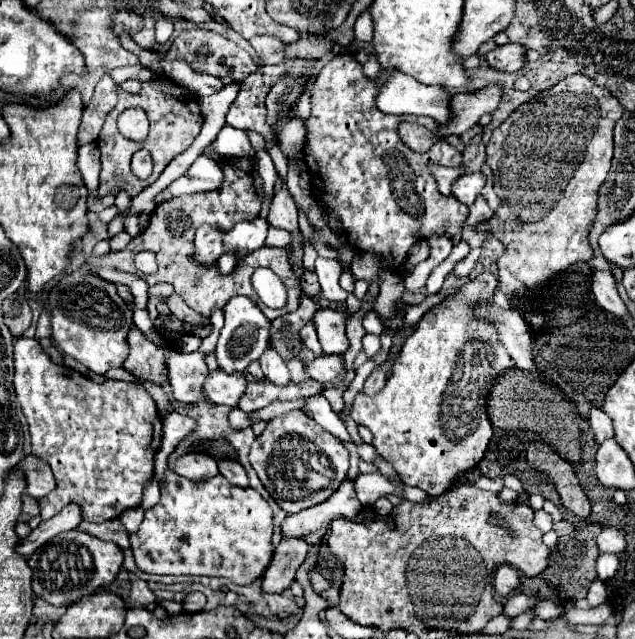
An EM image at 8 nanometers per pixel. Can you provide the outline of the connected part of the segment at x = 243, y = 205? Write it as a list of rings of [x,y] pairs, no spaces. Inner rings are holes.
[[[220,159],[218,165],[224,171],[224,181],[216,191],[182,195],[178,199],[172,199],[172,201],[166,201],[166,203],[158,205],[156,211],[150,215],[150,225],[144,231],[144,237],[132,239],[130,245],[124,251],[118,251],[118,253],[112,253],[112,255],[102,255],[102,257],[88,257],[88,263],[92,267],[114,267],[114,269],[120,269],[120,271],[136,273],[134,255],[148,249],[148,251],[156,253],[158,271],[154,275],[142,275],[146,279],[146,283],[148,285],[170,283],[176,289],[176,293],[182,295],[184,301],[202,315],[210,315],[212,309],[216,309],[216,307],[222,309],[236,295],[248,295],[252,301],[256,301],[256,305],[260,305],[262,313],[268,319],[276,319],[276,317],[282,317],[290,311],[296,311],[298,305],[300,305],[300,297],[302,297],[300,291],[302,289],[300,289],[300,281],[296,281],[298,277],[294,275],[294,271],[288,263],[288,251],[286,249],[258,249],[258,251],[252,251],[242,263],[238,263],[234,267],[234,271],[228,277],[222,277],[218,273],[218,267],[208,267],[208,271],[202,271],[202,267],[196,267],[196,263],[192,263],[192,247],[194,247],[196,227],[200,227],[202,223],[210,223],[214,227],[220,227],[220,229],[228,231],[244,219],[258,217],[258,213],[262,211],[264,181],[258,173],[256,161],[252,161],[252,159]],[[258,267],[270,267],[282,279],[282,283],[286,285],[288,301],[282,309],[266,307],[258,299],[256,291],[252,289],[250,279],[252,279],[252,273]]]

